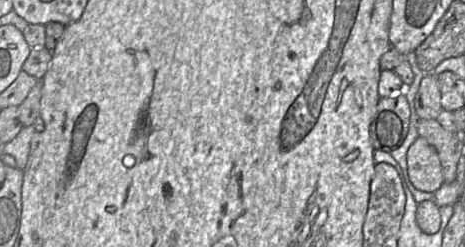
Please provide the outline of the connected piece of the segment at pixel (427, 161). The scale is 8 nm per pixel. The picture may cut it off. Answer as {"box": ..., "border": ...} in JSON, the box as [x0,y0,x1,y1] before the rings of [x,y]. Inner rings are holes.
{"box":[407,137,444,192],"border":[[[417,137],[407,151],[410,182],[424,192],[436,192],[444,183],[437,150],[423,137]]]}

